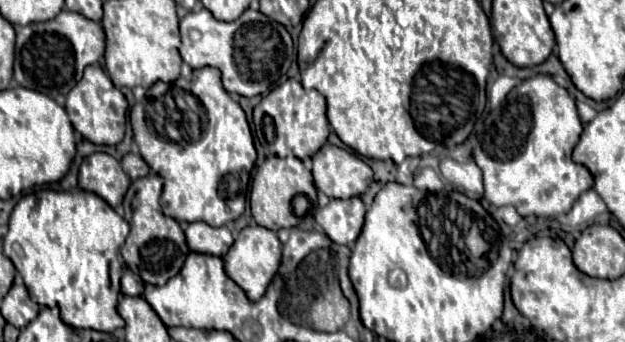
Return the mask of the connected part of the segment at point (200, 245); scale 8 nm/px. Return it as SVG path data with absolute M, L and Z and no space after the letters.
M201 221L189 223L185 229L185 237L191 251L217 257L223 257L233 245L233 235L227 227L211 227Z

